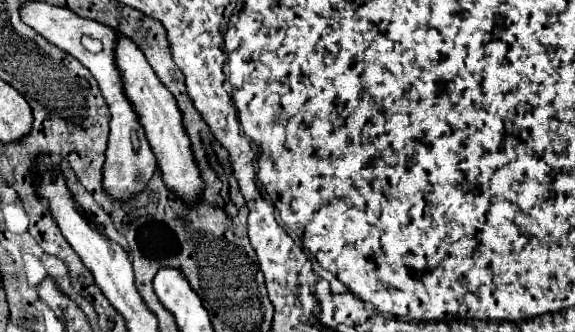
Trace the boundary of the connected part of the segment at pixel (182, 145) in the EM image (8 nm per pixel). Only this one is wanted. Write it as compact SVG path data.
M120 35L118 47L116 47L116 65L120 67L128 99L132 101L134 109L138 111L140 125L144 127L146 137L150 141L150 147L152 147L152 151L158 159L158 169L162 171L164 183L174 193L178 193L184 201L192 203L202 193L202 179L198 175L198 169L196 169L196 163L194 163L194 157L192 157L192 151L190 151L188 135L184 133L184 127L182 127L182 115L178 111L176 99L160 83L154 69L146 61L144 53L124 35Z

